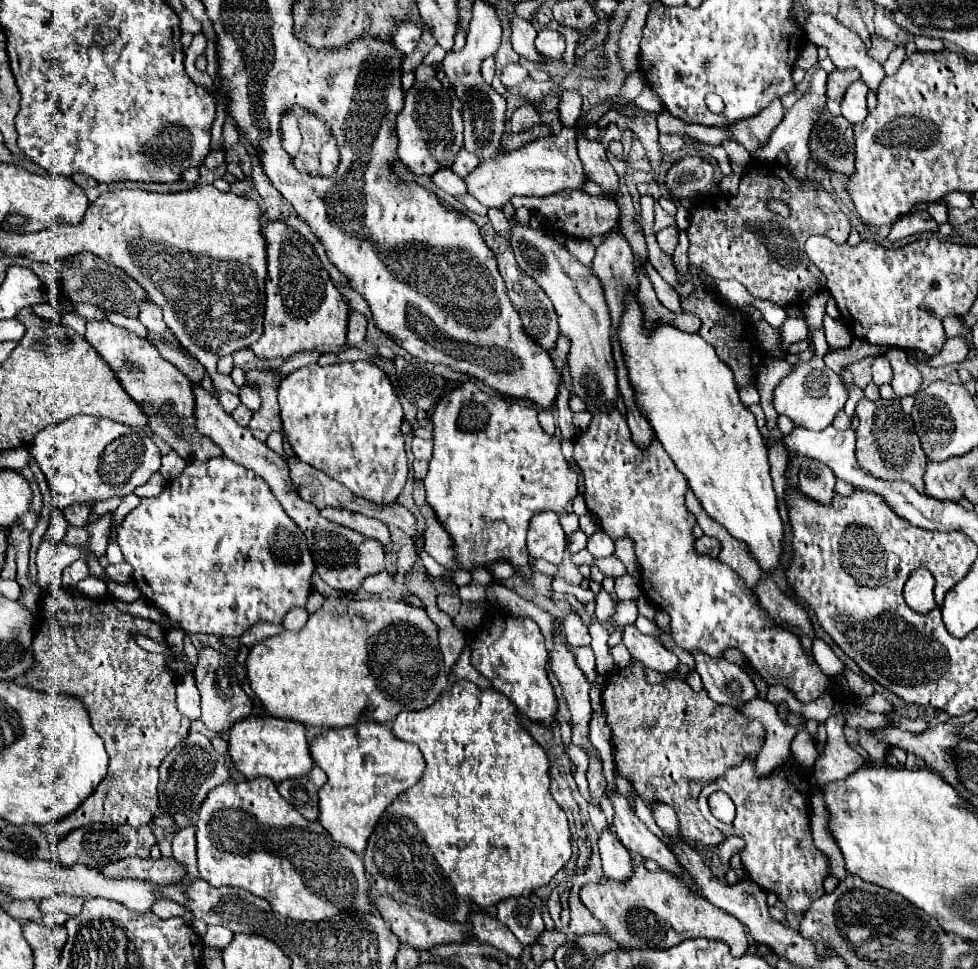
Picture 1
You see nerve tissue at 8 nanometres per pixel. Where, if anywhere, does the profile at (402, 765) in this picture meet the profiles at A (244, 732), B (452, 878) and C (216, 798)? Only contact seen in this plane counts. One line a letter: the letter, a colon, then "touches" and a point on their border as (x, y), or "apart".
A: touches (311, 755)
B: touches (406, 789)
C: touches (338, 841)

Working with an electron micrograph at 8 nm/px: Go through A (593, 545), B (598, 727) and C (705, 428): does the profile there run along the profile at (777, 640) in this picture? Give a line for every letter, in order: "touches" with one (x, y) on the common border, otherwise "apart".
A: touches (608, 535)
B: apart
C: touches (671, 460)

